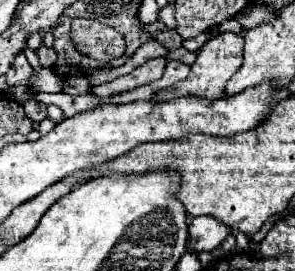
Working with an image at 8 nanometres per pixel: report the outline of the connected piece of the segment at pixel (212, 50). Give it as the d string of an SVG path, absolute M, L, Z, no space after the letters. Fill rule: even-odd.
M224 32L216 38L210 38L200 48L196 62L192 64L190 76L184 82L178 82L178 84L158 92L152 100L170 100L170 98L174 100L174 98L180 98L180 96L190 96L190 94L196 94L196 96L202 96L202 98L218 98L224 92L224 84L242 66L242 60L244 60L244 38L242 36L232 34L232 32Z

